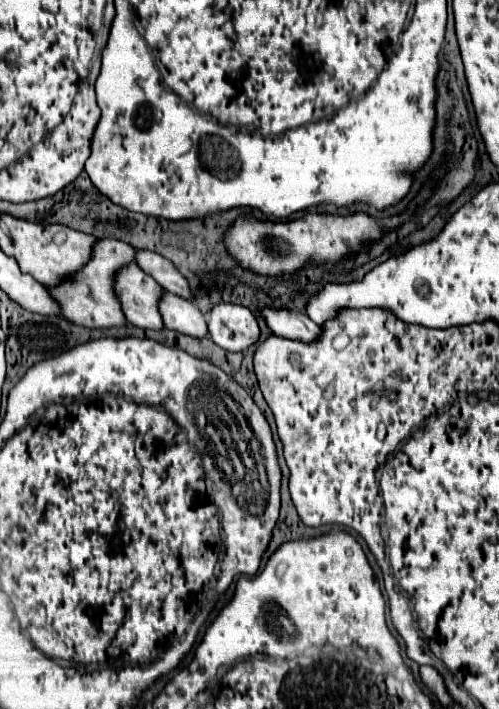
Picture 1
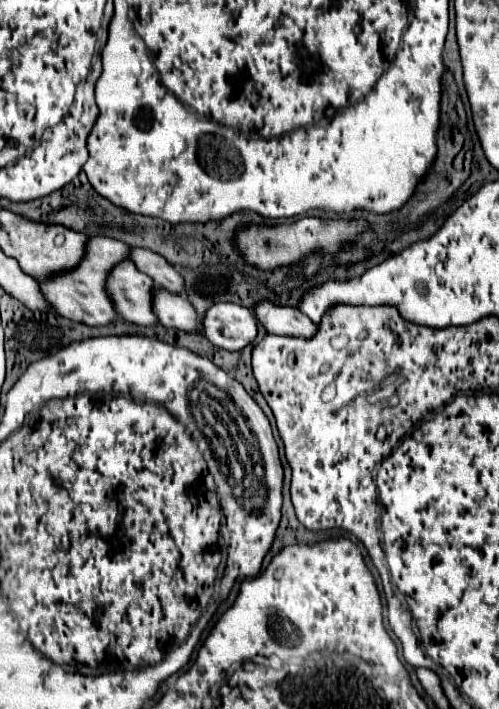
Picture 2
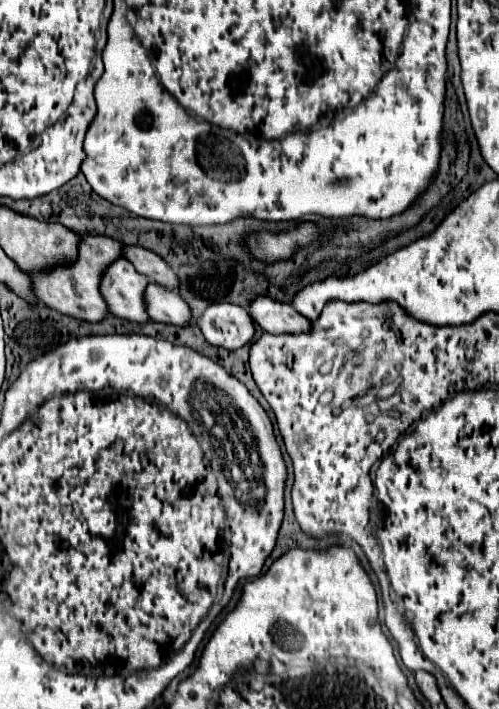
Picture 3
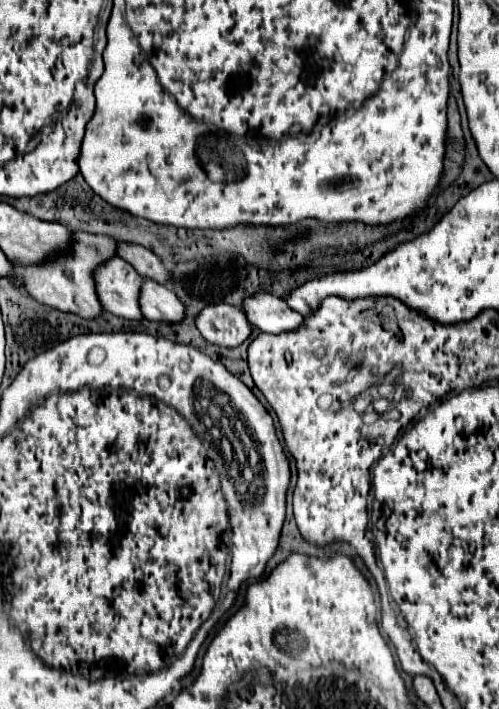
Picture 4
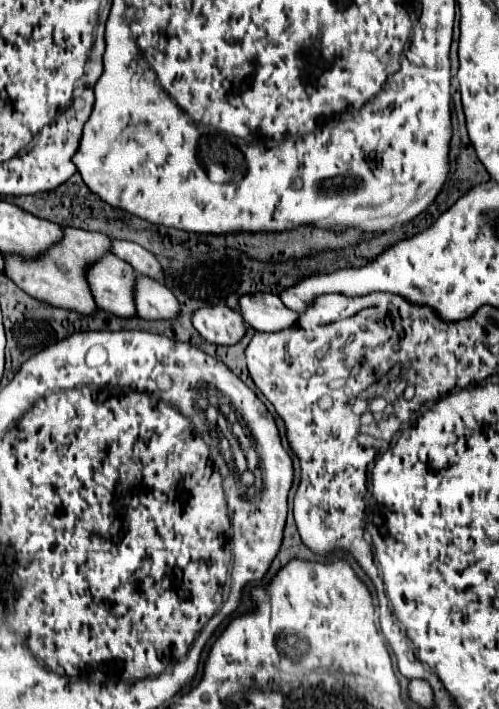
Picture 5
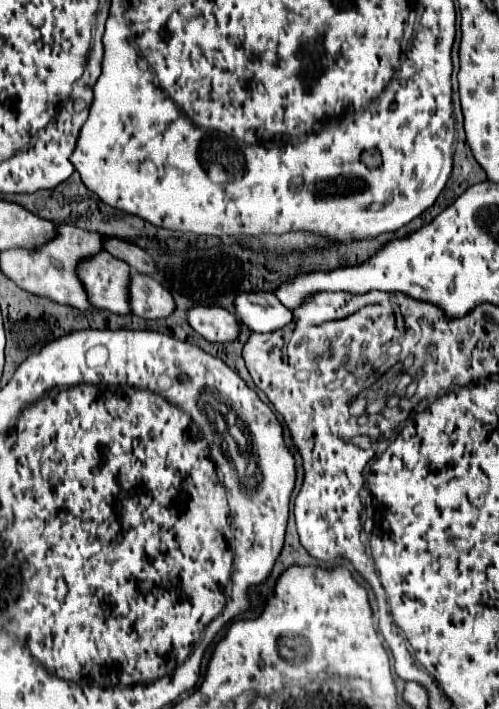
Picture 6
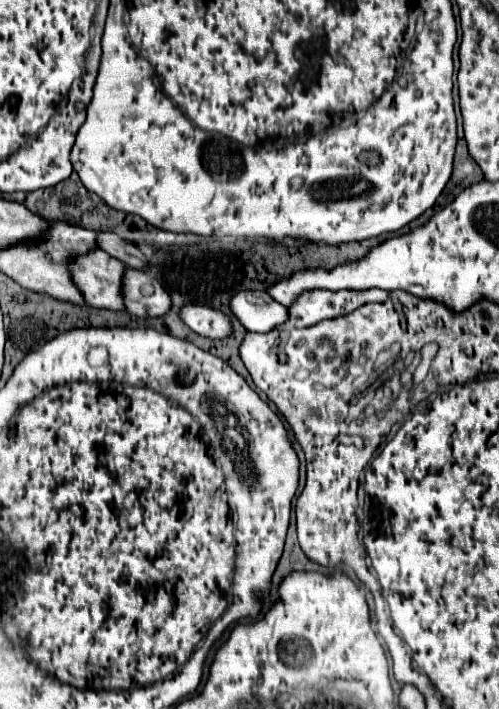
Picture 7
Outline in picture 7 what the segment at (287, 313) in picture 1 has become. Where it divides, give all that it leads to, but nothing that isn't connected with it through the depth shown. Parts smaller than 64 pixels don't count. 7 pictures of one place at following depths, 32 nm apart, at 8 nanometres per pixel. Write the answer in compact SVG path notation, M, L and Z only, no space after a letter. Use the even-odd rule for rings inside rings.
M258 290L234 294L230 310L248 332L270 332L288 318L286 306L274 302L266 292Z

